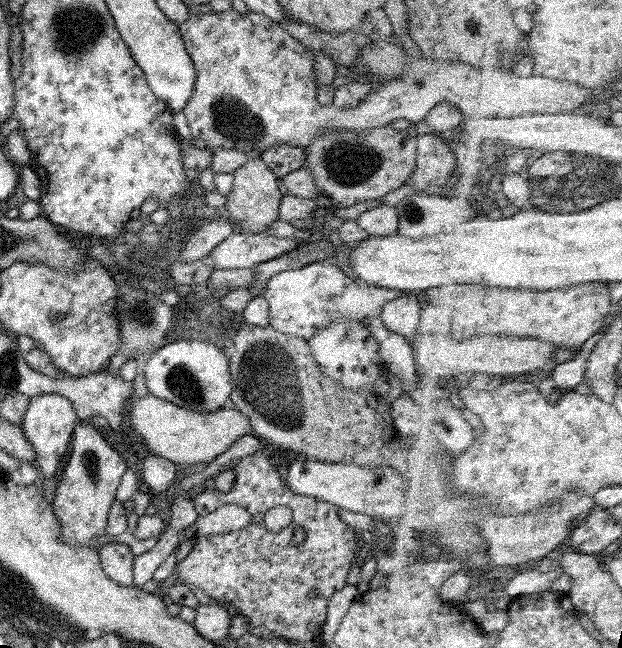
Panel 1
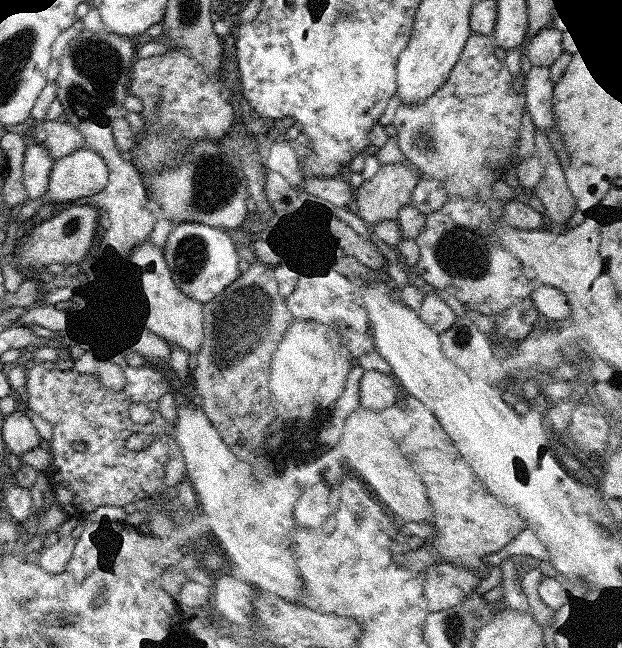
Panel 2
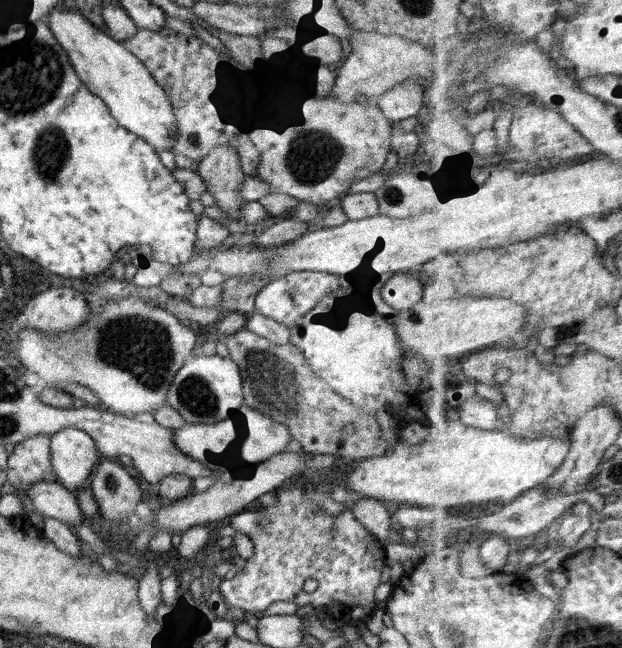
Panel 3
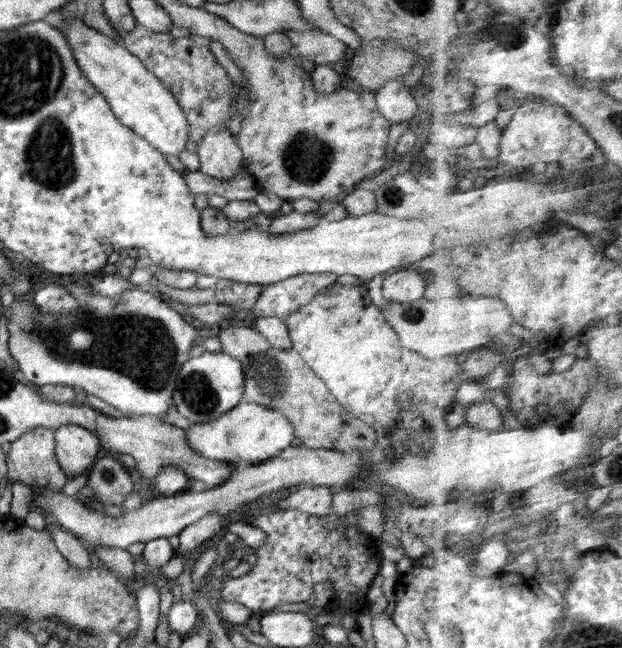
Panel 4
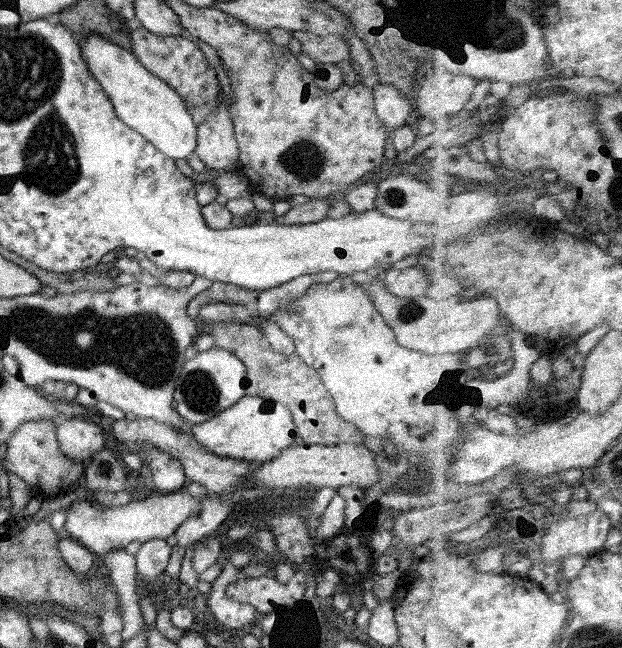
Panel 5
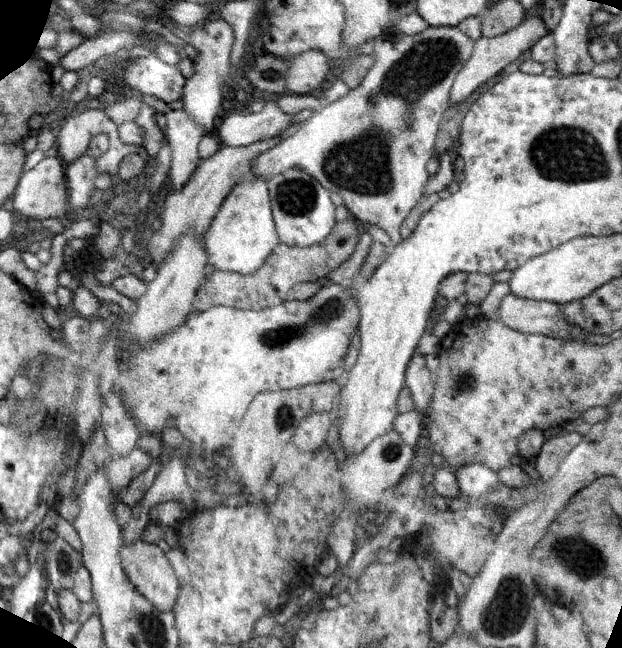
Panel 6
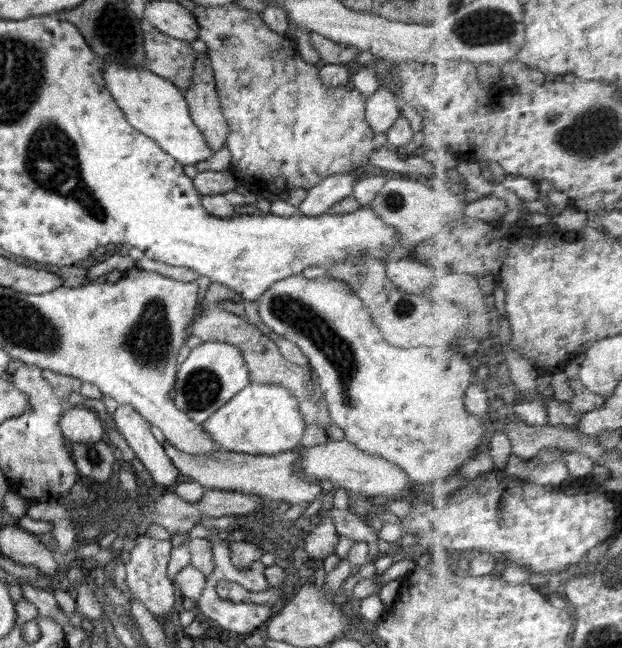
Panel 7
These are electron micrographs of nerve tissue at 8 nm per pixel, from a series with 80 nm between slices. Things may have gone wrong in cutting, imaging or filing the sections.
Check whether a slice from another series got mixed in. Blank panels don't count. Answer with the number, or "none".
none

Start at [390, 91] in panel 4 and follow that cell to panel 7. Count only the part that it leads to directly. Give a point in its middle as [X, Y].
[381, 112]

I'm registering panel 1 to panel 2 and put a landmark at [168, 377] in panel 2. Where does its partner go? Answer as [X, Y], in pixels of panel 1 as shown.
[266, 469]

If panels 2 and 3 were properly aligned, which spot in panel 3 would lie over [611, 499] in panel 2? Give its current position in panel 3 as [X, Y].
[605, 139]

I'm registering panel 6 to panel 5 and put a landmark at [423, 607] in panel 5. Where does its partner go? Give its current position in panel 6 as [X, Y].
[7, 310]

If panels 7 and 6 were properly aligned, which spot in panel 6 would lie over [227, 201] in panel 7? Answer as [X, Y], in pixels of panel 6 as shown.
[458, 298]

